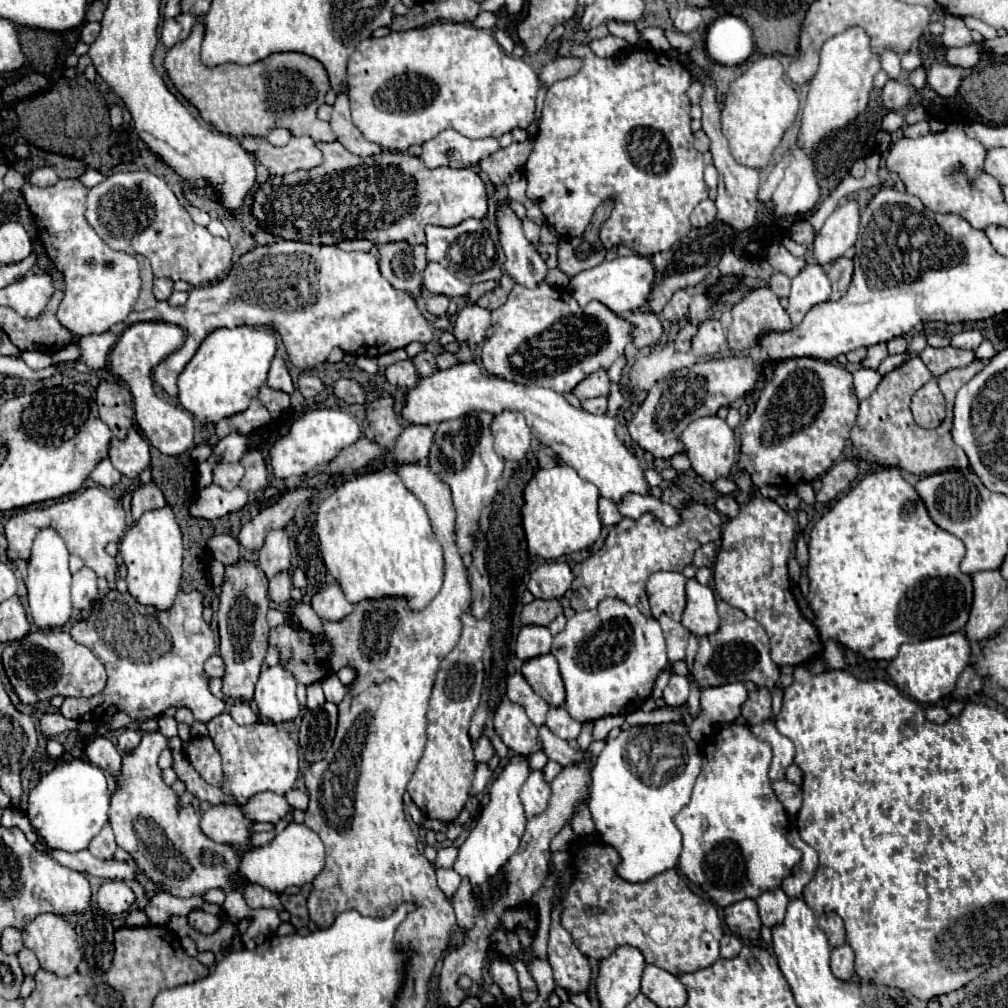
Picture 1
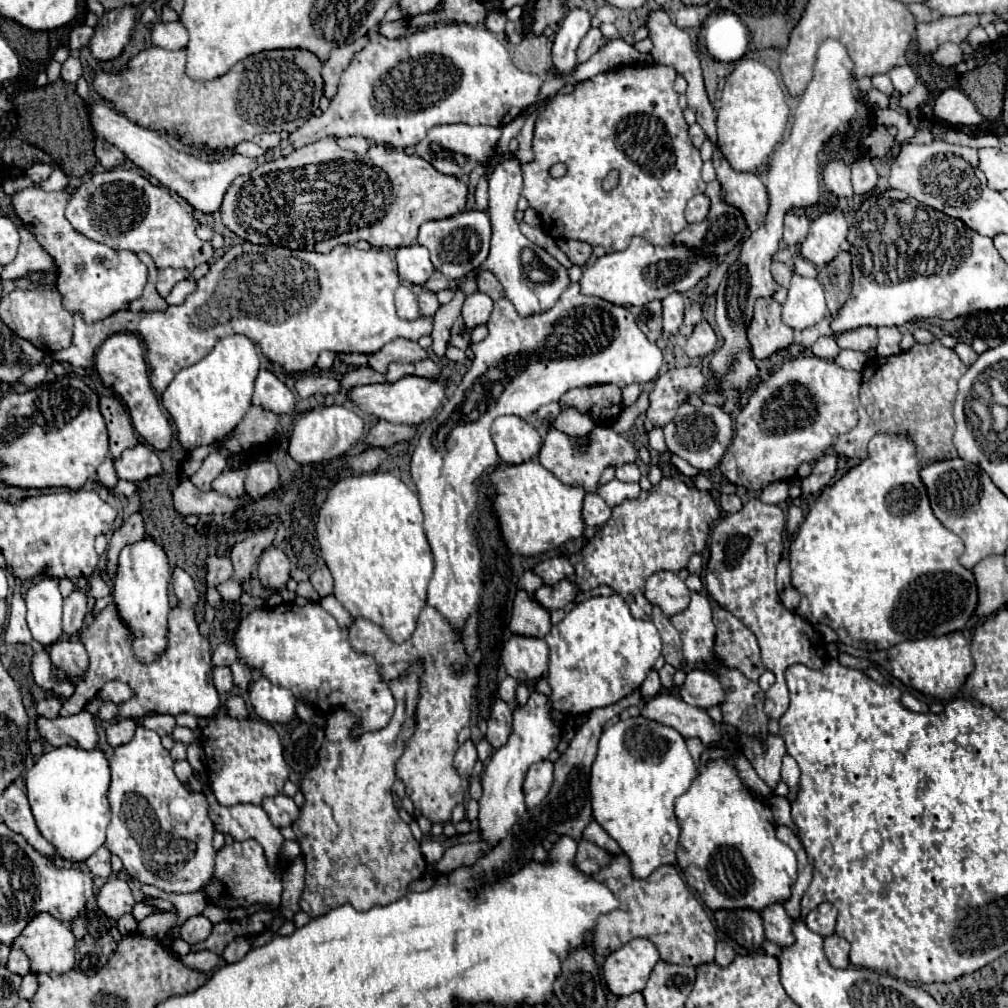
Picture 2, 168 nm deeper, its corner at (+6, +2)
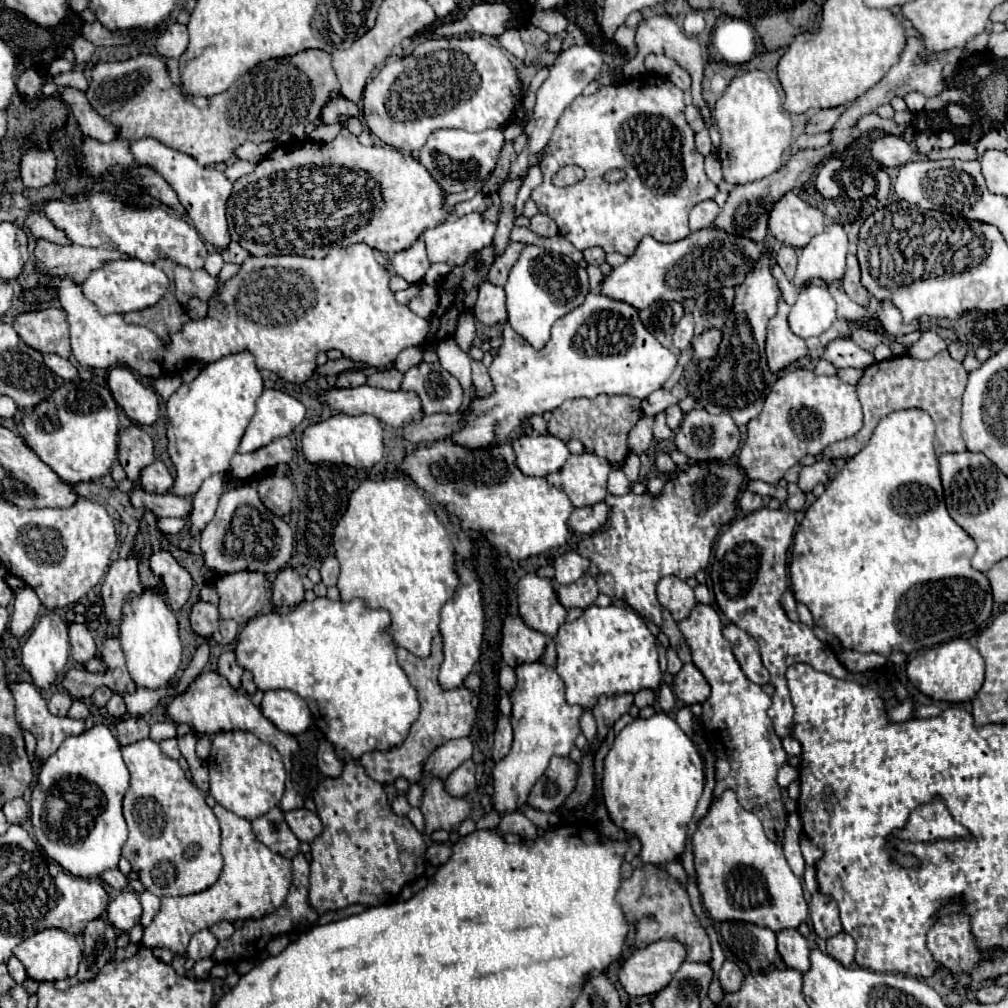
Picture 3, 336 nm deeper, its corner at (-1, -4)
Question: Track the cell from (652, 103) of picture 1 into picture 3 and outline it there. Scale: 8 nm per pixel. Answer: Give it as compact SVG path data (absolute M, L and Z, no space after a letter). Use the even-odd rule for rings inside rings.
M636 77L636 79L624 81L624 83L616 83L616 85L610 85L610 87L602 87L594 95L590 95L590 97L582 97L580 95L564 111L564 115L558 121L558 127L554 129L554 135L552 135L548 147L544 149L544 157L540 161L540 169L544 173L544 181L542 181L540 187L536 187L532 191L532 199L538 205L540 213L544 213L544 215L548 215L548 217L552 217L556 221L556 225L560 229L560 235L566 237L576 249L584 251L588 247L602 247L606 253L620 253L620 255L630 257L636 251L636 247L638 247L638 243L640 243L640 239L644 235L652 235L660 243L674 243L674 241L680 241L680 239L684 239L684 237L690 235L690 229L688 229L688 213L690 213L690 209L694 205L706 201L706 199L714 199L714 195L718 193L718 187L704 173L704 155L700 155L696 151L696 147L694 147L694 131L690 129L690 125L684 119L684 101L682 101L682 97L684 97L684 93L676 85L672 85L670 81L666 81L666 79L648 77L648 81L644 83L644 77ZM564 165L578 165L578 167L582 167L584 173L586 173L586 177L582 181L578 181L574 187L554 187L550 179ZM610 169L624 169L626 171L626 179L622 183L616 183L616 185L606 183L604 181L604 175Z

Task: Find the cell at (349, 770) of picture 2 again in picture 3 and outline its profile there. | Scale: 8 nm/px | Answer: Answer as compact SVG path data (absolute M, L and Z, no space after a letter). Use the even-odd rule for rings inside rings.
M346 761L340 777L326 777L314 793L316 815L320 817L324 831L310 843L310 907L324 915L326 911L346 909L348 905L378 907L398 899L406 883L424 875L426 869L426 843L408 817L400 817L392 811L388 795L382 783L376 783L362 767L360 761Z

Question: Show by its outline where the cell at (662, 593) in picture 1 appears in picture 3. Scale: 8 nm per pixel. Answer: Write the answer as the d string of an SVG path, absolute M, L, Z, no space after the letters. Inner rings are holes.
M664 577L656 587L658 601L664 609L672 613L676 621L682 621L690 615L692 607L696 605L694 591L678 577Z

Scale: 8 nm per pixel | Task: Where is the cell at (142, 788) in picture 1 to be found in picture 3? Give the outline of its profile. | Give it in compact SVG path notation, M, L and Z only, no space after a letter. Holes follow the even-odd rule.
M152 739L136 741L122 747L124 763L130 771L130 787L124 795L124 819L128 825L128 841L122 847L122 857L132 865L140 883L158 897L180 897L206 891L212 887L222 873L222 853L220 853L220 825L214 811L206 805L206 795L186 779L182 767L176 759L162 753L160 743Z

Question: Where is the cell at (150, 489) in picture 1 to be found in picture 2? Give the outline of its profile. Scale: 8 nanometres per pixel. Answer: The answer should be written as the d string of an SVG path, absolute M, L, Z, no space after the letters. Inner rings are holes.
M133 513L111 537L109 543L109 551L107 551L107 567L105 573L107 575L115 575L117 573L117 557L121 553L123 547L139 543L145 537L145 523L143 523L143 515L141 513Z

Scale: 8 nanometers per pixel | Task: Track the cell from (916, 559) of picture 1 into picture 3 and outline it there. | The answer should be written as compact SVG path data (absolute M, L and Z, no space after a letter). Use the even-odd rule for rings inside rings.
M906 409L906 411L894 411L886 419L882 419L876 427L876 431L870 437L870 443L856 455L852 457L844 469L832 479L826 487L826 491L808 507L804 513L804 519L796 531L794 537L794 547L792 547L792 563L790 563L790 581L792 581L792 593L798 603L804 603L812 617L814 623L832 633L834 637L840 639L844 649L860 651L860 653L880 653L888 657L894 651L902 651L906 655L916 653L918 649L934 647L938 643L962 637L966 633L976 631L982 627L990 615L992 615L992 591L990 583L984 573L974 571L970 565L970 559L976 551L974 539L952 521L952 517L946 511L946 505L942 501L942 485L940 485L940 475L938 475L938 461L934 455L934 423L926 411L918 409Z

